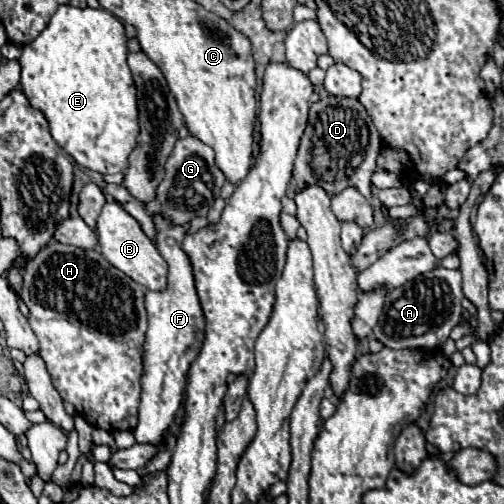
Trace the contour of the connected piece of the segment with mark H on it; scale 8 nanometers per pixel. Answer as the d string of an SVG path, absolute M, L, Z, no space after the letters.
M50 244L26 264L22 302L30 310L30 326L40 342L40 356L54 382L58 378L58 394L70 402L76 412L92 426L106 432L134 430L138 424L138 378L142 376L142 338L148 318L142 302L144 286L112 266L100 252L82 250L68 244Z

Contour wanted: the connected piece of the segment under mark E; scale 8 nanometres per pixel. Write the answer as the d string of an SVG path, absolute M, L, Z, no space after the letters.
M58 6L48 26L24 46L20 56L22 80L20 88L28 96L30 104L46 114L50 120L52 138L74 158L76 164L96 170L100 174L116 174L126 170L130 150L138 136L138 106L136 106L136 86L132 72L126 64L128 38L124 24L110 12L102 8L76 8Z

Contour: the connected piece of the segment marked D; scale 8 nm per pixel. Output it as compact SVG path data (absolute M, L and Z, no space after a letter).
M326 96L310 106L308 126L300 140L298 156L292 172L294 192L306 186L322 186L330 196L340 194L346 188L356 188L370 200L372 174L378 170L376 158L380 150L378 130L358 98Z

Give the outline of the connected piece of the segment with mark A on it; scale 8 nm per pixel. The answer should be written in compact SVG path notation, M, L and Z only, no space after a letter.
M438 266L386 296L380 320L374 328L374 336L392 350L414 348L414 350L434 350L440 348L450 336L452 328L460 324L462 306L462 274L460 270L448 270Z

